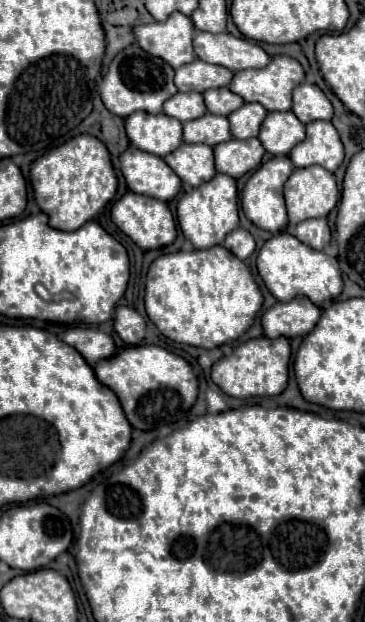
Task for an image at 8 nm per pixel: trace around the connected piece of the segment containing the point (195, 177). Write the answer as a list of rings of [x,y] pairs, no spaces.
[[[181,143],[179,149],[171,151],[163,159],[181,177],[181,181],[193,187],[211,181],[217,173],[213,147],[205,143]]]

